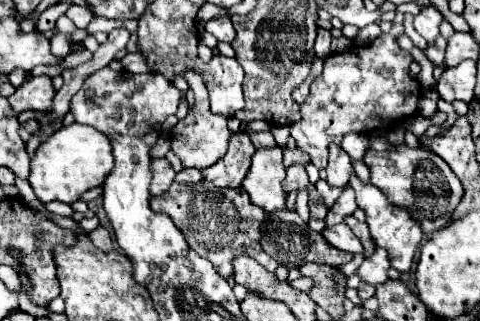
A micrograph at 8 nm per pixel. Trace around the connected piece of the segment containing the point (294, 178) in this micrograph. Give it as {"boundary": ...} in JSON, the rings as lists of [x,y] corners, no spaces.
{"boundary":[[[291,165],[291,167],[287,167],[287,177],[283,179],[283,189],[287,193],[295,191],[295,189],[307,189],[307,191],[311,191],[311,199],[315,195],[315,189],[309,183],[309,177],[307,177],[307,171],[305,171],[303,165]]]}

